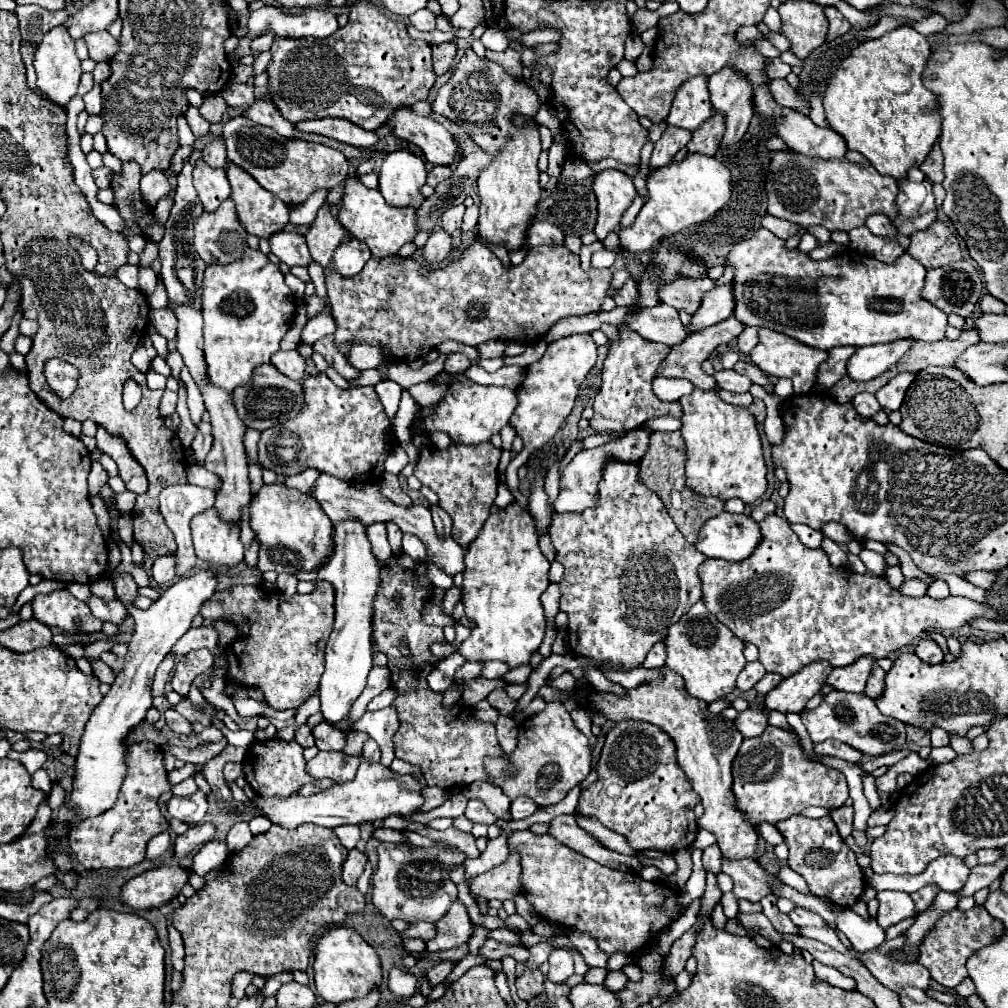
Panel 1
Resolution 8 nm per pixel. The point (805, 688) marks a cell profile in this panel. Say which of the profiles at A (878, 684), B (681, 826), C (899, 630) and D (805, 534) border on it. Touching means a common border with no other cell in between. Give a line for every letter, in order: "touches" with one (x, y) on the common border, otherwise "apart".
A: apart
B: apart
C: touches (810, 663)
D: apart

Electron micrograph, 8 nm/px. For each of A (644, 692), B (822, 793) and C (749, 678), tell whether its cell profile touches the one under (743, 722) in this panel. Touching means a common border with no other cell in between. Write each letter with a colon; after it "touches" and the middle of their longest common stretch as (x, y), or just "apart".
A: touches (737, 730)
B: touches (757, 735)
C: apart

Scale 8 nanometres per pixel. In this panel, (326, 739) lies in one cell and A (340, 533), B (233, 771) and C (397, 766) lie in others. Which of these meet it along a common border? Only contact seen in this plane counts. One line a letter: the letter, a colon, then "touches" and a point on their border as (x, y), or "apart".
A: touches (330, 722)
B: apart
C: apart

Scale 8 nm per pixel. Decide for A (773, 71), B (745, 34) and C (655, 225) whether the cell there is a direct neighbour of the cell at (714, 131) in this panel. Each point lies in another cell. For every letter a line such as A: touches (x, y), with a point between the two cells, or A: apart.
A: apart
B: apart
C: touches (693, 153)

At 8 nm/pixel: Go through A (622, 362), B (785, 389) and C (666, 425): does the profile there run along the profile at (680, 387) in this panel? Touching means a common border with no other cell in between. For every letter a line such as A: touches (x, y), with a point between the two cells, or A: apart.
A: touches (659, 397)
B: apart
C: apart

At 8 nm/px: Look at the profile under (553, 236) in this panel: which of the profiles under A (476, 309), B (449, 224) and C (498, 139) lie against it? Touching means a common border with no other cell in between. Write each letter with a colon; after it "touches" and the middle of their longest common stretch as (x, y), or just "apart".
A: touches (546, 246)
B: apart
C: touches (529, 230)

